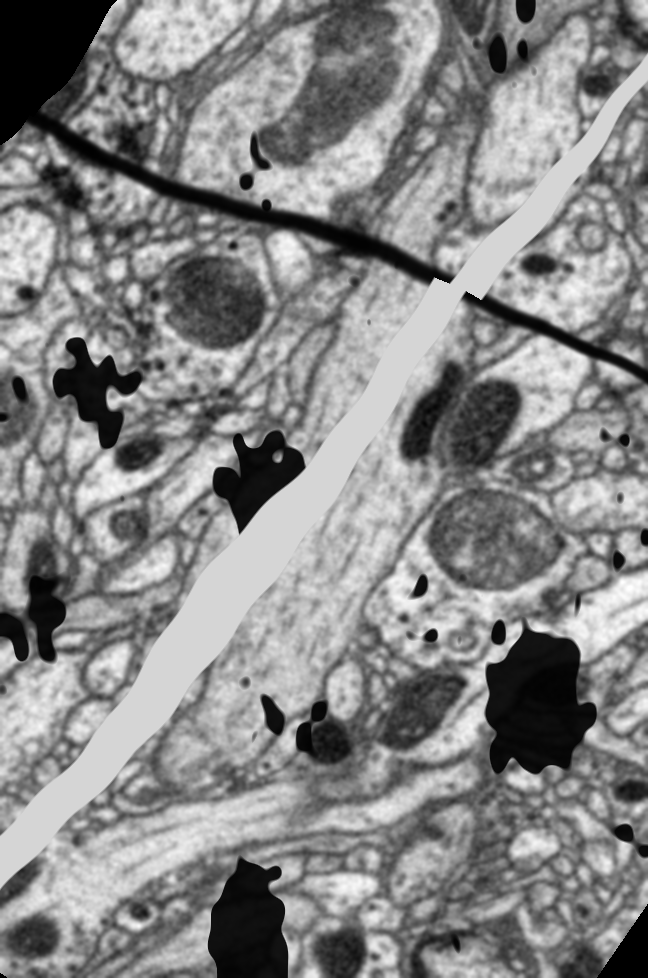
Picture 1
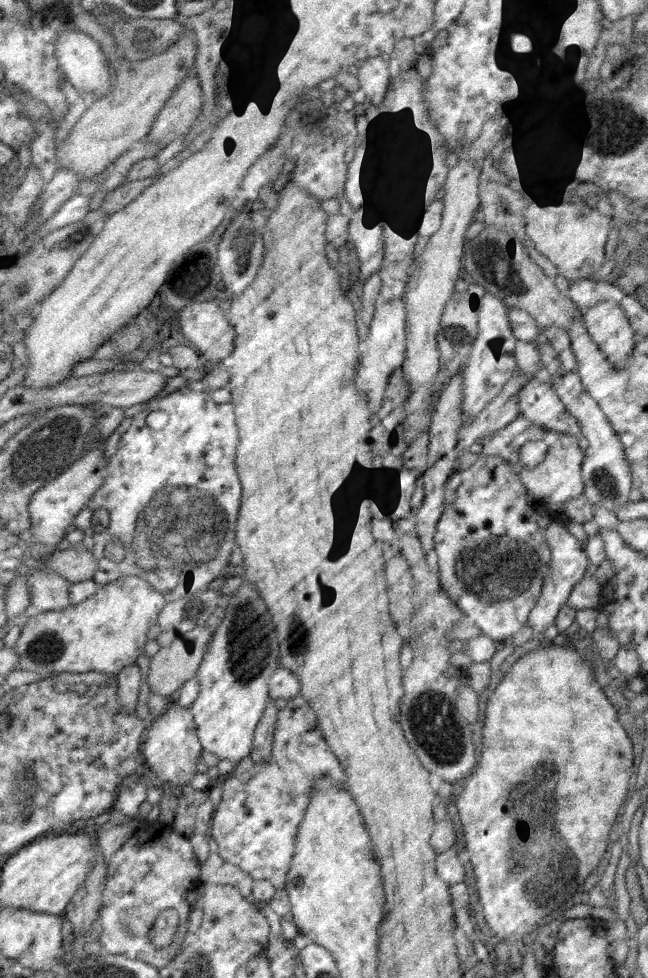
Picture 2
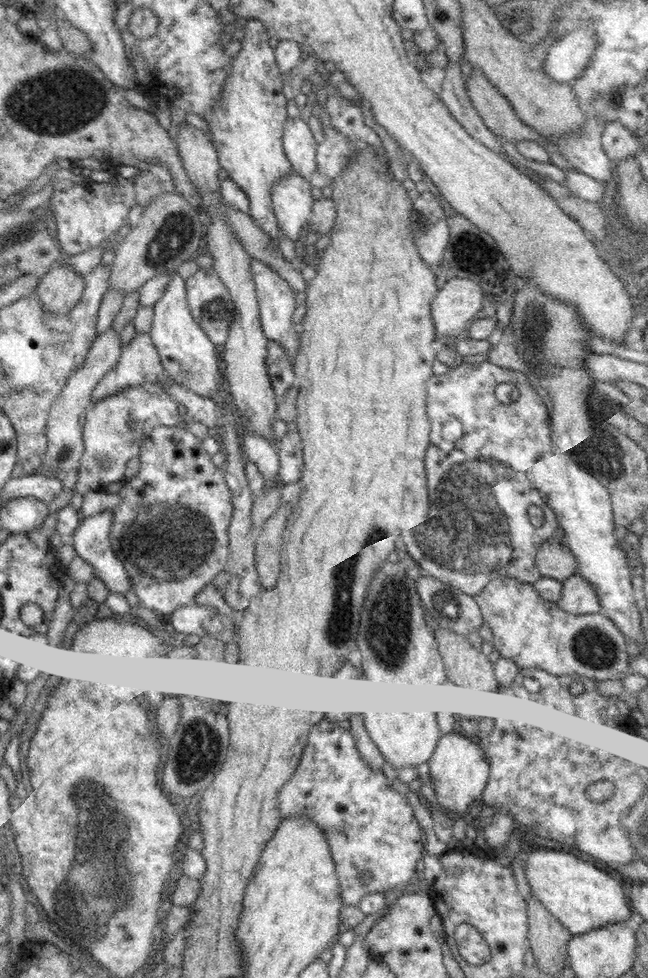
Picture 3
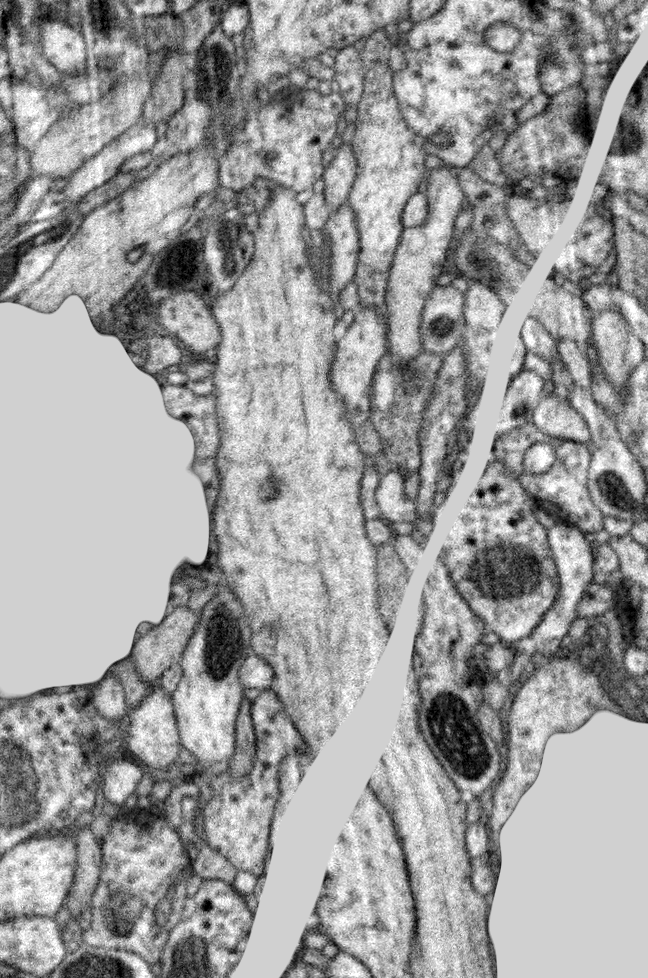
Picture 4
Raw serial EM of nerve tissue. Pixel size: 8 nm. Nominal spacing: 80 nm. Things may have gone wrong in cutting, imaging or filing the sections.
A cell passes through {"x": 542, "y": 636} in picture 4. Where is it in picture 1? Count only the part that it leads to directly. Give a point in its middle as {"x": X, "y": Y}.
{"x": 149, "y": 259}

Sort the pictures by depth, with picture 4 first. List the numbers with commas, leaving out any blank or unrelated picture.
4, 2, 3, 1

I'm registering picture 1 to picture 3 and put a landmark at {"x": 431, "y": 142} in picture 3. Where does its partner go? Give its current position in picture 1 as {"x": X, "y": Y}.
{"x": 230, "y": 819}

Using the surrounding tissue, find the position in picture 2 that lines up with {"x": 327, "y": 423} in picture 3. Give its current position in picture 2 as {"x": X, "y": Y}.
{"x": 339, "y": 454}

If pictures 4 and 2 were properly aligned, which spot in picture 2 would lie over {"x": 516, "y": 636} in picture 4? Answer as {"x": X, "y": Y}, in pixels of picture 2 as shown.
{"x": 505, "y": 631}

